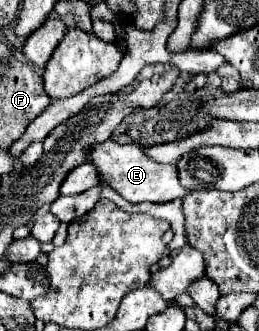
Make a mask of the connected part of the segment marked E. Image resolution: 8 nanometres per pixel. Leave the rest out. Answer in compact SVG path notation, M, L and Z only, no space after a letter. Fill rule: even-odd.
M107 140L105 144L97 146L89 162L97 164L97 170L101 170L101 180L105 180L113 190L117 190L125 200L139 204L139 202L171 202L177 198L185 198L191 190L181 186L177 164L159 164L153 158L147 156L145 148L141 144L117 144L113 140Z

